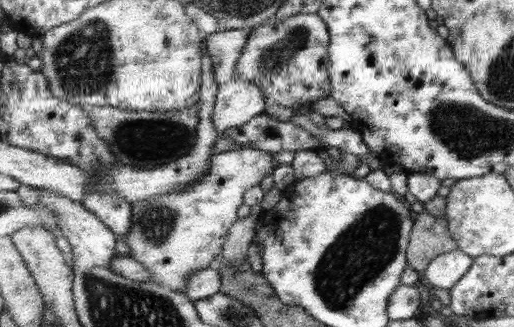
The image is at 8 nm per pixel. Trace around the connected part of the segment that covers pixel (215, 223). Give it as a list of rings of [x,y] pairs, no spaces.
[[[241,147],[232,149],[231,151],[224,151],[223,153],[213,154],[210,157],[210,162],[208,163],[208,172],[198,181],[197,185],[191,184],[190,186],[185,186],[184,188],[179,188],[178,190],[167,192],[161,194],[159,197],[155,196],[154,198],[144,199],[142,202],[137,202],[132,204],[132,225],[129,226],[129,233],[125,236],[125,239],[122,239],[125,242],[125,245],[129,247],[131,253],[129,256],[132,259],[135,259],[137,262],[141,262],[145,266],[145,270],[151,274],[151,282],[156,286],[165,286],[171,291],[177,293],[185,291],[187,287],[187,278],[195,274],[195,272],[214,266],[214,262],[221,257],[224,251],[224,244],[227,242],[227,235],[229,235],[229,230],[232,229],[232,226],[239,217],[237,217],[237,211],[239,206],[243,204],[243,196],[245,191],[253,185],[257,185],[269,172],[273,172],[277,167],[276,161],[270,151],[263,151],[262,149],[253,149],[252,147]]]

